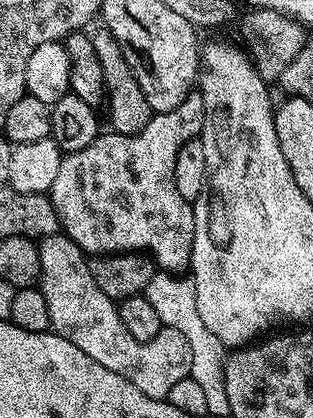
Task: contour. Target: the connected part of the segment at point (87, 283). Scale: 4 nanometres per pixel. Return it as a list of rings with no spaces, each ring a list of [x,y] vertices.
[[[63,234],[55,236],[46,236],[39,241],[40,249],[40,279],[38,287],[40,292],[46,298],[46,307],[50,309],[50,322],[52,323],[51,331],[57,336],[72,340],[82,354],[90,354],[94,362],[102,362],[106,370],[114,370],[114,374],[122,374],[142,394],[146,394],[155,400],[163,400],[170,394],[174,382],[182,382],[190,372],[190,342],[182,338],[182,334],[173,328],[161,327],[157,336],[149,340],[139,340],[130,338],[126,334],[126,326],[122,326],[122,318],[117,301],[112,300],[102,290],[98,290],[98,282],[94,282],[92,271],[88,268],[86,253],[76,245],[71,238]]]

